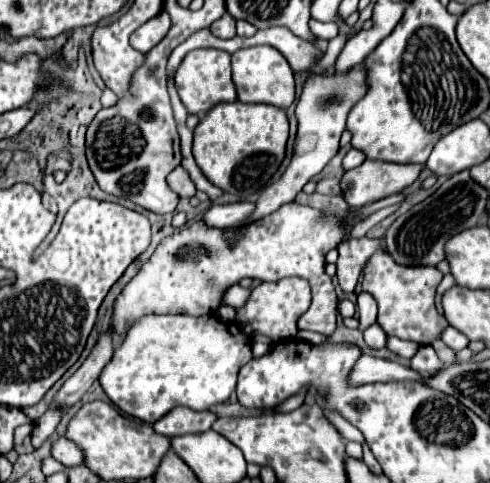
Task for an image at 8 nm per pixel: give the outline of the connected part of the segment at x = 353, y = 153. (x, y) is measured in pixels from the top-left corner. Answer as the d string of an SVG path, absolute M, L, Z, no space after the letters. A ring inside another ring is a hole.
M350 148L350 152L346 154L346 158L344 158L344 168L346 170L350 170L350 168L354 168L354 166L360 166L362 162L366 160L366 154L360 150L356 150L356 148Z

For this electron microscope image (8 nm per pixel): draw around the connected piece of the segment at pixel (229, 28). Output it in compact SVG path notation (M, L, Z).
M226 14L226 16L222 16L222 20L214 22L210 26L210 30L218 38L234 38L236 36L236 20L230 14Z

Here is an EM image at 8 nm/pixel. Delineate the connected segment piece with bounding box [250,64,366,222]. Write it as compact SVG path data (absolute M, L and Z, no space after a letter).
M362 64L350 72L350 80L338 80L336 76L312 76L304 84L304 92L298 100L296 106L296 118L298 118L298 136L294 142L294 156L288 166L288 170L282 174L282 178L268 188L262 190L258 202L256 202L256 212L250 218L250 222L264 218L268 214L274 214L280 206L294 202L296 194L304 188L304 184L316 176L328 162L330 158L338 152L338 140L344 132L346 116L354 102L366 94L366 72L362 72Z

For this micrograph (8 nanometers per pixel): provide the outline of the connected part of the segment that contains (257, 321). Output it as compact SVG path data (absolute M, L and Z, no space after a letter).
M286 278L278 282L262 282L260 286L252 288L250 300L238 310L236 320L246 328L246 332L264 334L272 340L284 340L284 338L294 338L298 334L296 330L296 320L306 308L310 306L310 284L302 278Z

